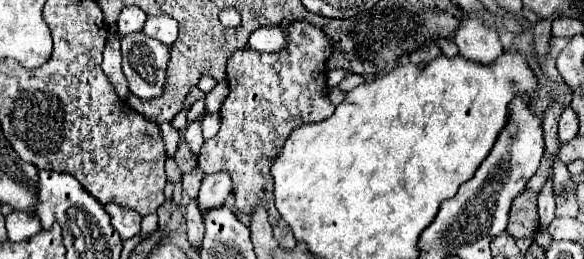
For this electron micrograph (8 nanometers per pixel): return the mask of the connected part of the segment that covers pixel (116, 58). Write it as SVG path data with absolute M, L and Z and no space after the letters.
M108 36L106 48L103 51L102 70L108 76L108 80L114 84L116 94L120 98L126 98L130 94L130 90L128 90L128 82L126 82L126 78L122 74L120 60L122 60L120 58L120 42L118 42L116 36Z

